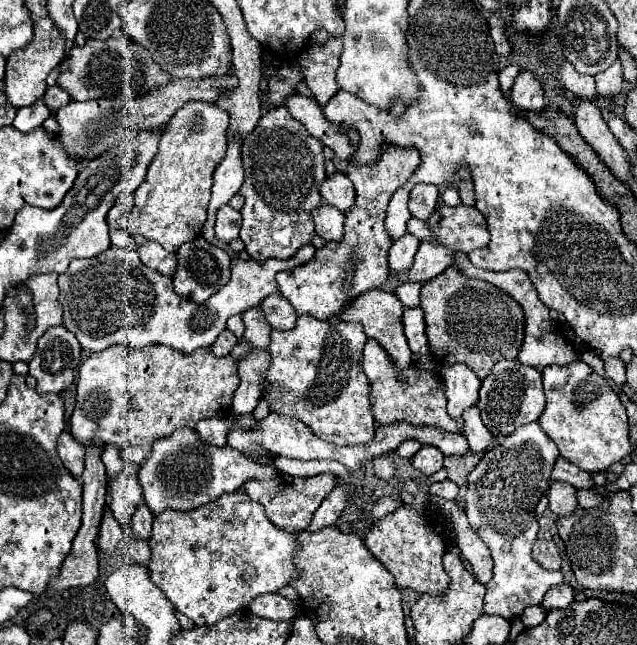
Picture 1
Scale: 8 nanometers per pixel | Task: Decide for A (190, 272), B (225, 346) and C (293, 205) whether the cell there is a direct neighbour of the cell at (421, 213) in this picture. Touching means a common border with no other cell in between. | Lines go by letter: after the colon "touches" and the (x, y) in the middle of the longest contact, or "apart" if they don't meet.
A: apart
B: apart
C: apart

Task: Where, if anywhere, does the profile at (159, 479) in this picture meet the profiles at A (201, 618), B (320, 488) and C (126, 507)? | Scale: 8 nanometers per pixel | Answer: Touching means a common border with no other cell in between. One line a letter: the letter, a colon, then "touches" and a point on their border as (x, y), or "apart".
A: touches (198, 507)
B: touches (259, 478)
C: touches (139, 483)

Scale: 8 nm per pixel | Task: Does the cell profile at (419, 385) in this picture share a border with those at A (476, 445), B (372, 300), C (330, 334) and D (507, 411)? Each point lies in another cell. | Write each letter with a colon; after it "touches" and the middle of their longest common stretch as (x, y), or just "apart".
A: touches (464, 424)
B: touches (389, 354)
C: touches (368, 384)
D: apart

